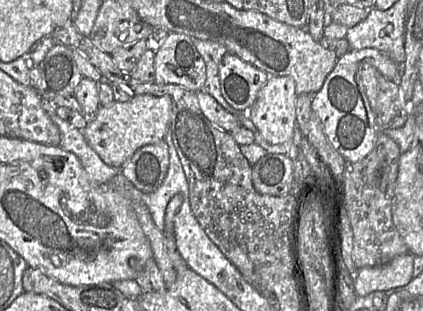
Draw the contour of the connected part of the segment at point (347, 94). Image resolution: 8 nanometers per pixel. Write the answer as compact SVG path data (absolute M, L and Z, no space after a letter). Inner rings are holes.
M376 48L350 50L337 60L322 88L312 99L312 109L320 119L328 141L349 163L364 159L373 150L379 134L374 109L370 106L365 92L361 93L359 90L357 83L357 72L363 63L371 64L385 78L399 83L401 65L386 53Z

